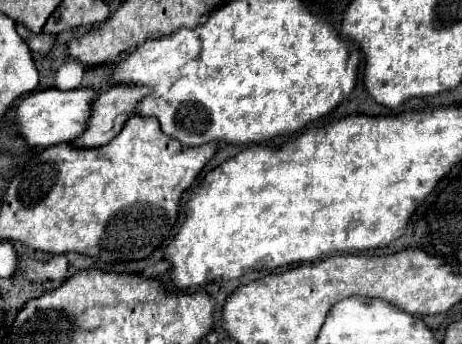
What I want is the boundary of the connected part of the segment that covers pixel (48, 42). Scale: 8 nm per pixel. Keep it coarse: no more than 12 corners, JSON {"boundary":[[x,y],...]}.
{"boundary":[[18,25],[18,35],[32,51],[48,53],[54,35],[32,33]]}

